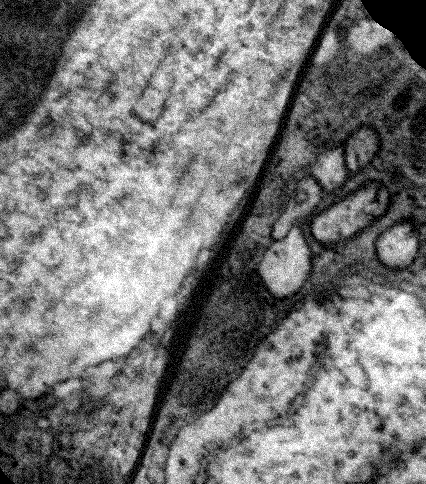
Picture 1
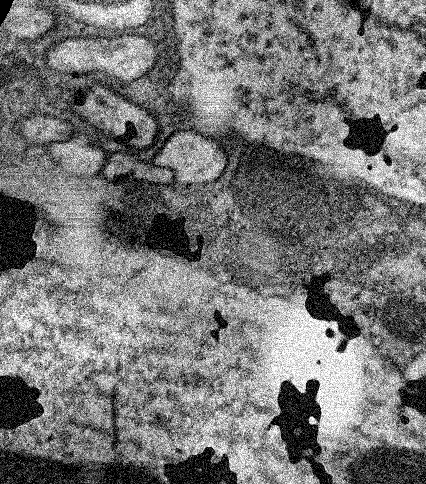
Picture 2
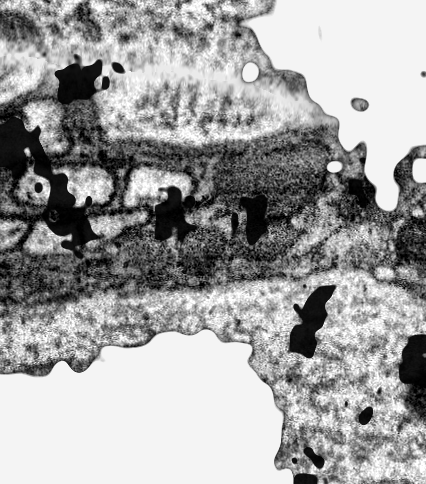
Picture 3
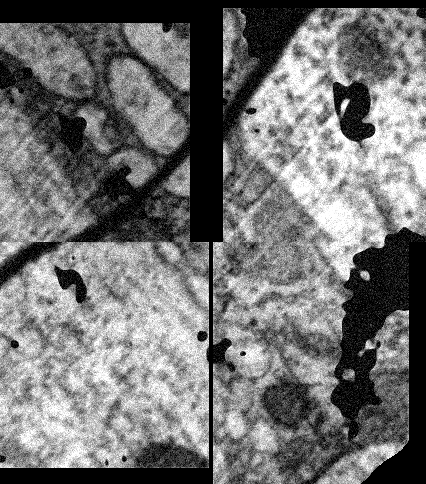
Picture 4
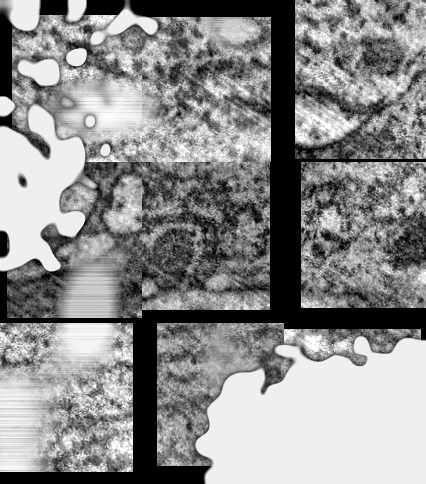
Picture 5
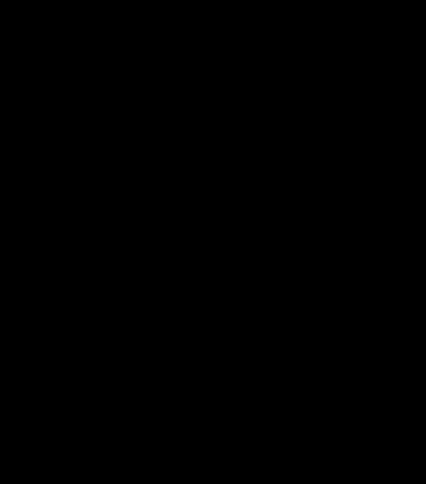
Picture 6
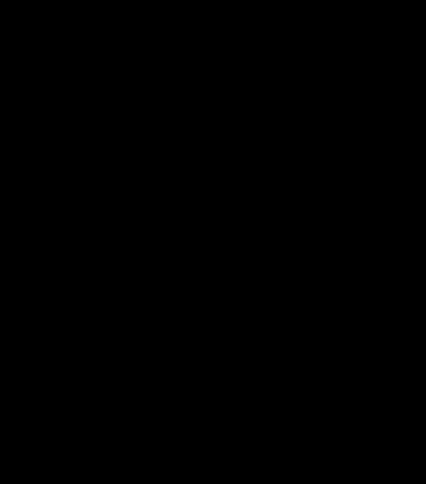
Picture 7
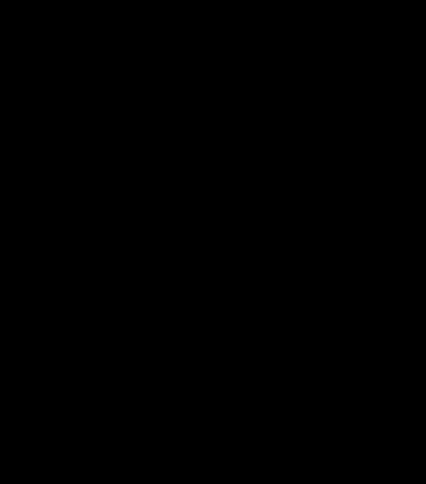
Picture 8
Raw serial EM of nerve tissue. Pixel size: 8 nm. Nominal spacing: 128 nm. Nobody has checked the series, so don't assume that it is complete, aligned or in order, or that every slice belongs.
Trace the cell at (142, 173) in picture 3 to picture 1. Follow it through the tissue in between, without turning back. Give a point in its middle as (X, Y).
(285, 267)

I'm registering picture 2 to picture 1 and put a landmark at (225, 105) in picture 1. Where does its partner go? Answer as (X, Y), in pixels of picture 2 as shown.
(79, 291)

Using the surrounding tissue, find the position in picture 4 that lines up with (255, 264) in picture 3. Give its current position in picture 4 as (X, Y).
(196, 251)

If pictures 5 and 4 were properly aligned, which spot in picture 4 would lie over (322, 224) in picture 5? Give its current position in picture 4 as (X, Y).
(236, 308)

